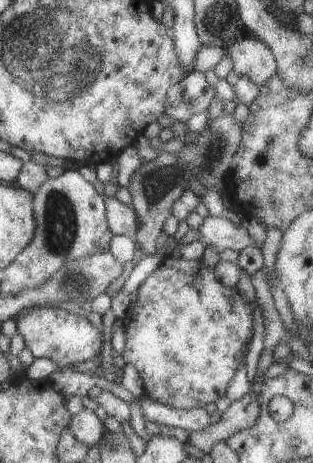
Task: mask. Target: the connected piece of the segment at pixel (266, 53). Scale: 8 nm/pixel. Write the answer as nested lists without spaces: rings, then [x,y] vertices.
[[[241,35],[226,50],[234,65],[233,75],[248,76],[258,86],[265,85],[278,70],[271,48],[257,38]]]

